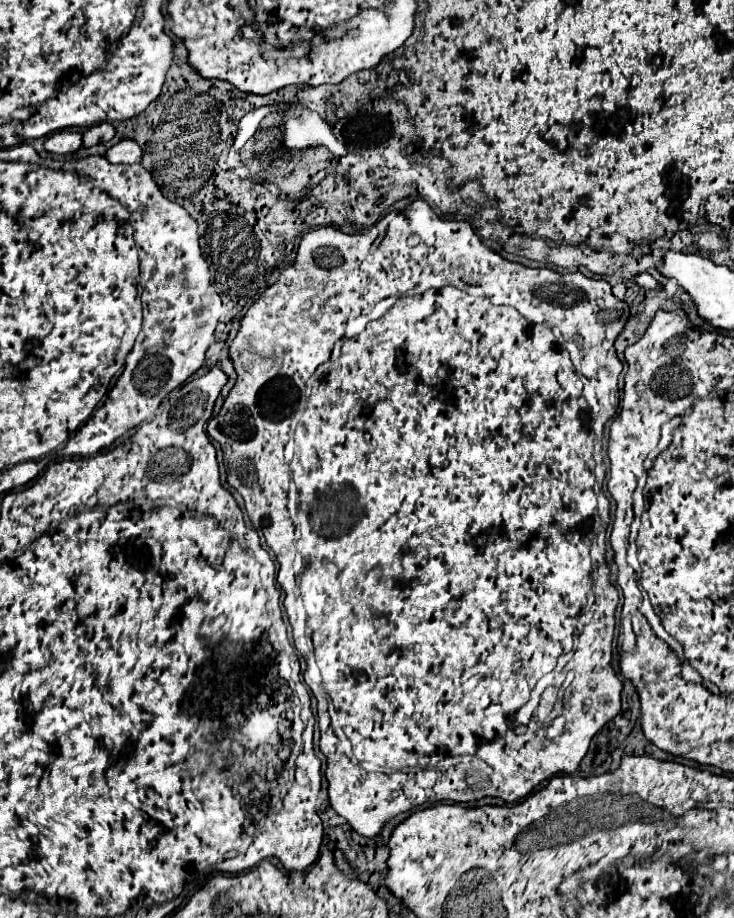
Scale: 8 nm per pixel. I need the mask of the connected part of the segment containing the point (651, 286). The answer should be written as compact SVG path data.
M647 272L637 274L633 280L635 280L635 284L639 284L641 288L647 288L647 290L663 290L663 286L651 274L647 274Z

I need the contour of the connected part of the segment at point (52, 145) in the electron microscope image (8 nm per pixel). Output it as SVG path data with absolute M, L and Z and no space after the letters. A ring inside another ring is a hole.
M57 132L45 140L45 150L51 154L71 154L81 148L81 132Z

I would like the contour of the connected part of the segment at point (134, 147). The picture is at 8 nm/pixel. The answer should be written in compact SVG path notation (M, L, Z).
M121 140L115 146L111 146L105 154L105 158L113 164L135 164L141 162L143 150L135 140Z

